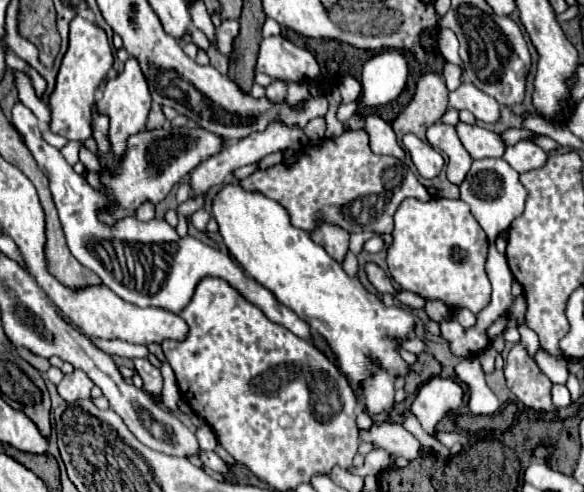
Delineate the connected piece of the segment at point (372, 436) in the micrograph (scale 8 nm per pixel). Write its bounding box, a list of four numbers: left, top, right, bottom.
[359,422,419,460]

